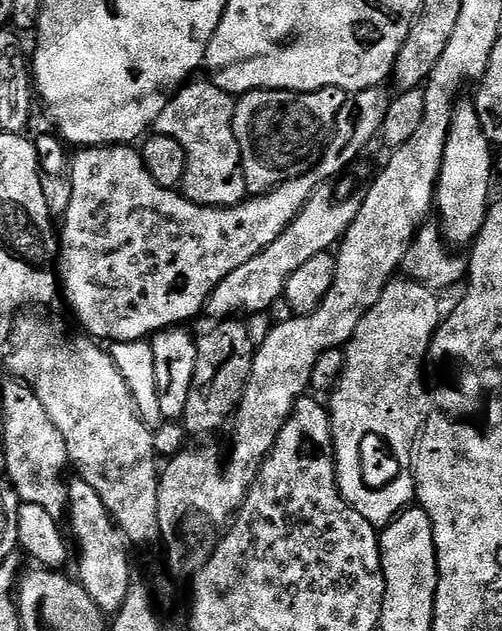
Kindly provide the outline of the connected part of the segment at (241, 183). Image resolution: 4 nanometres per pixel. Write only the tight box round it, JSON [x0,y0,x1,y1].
[154,78,249,208]

